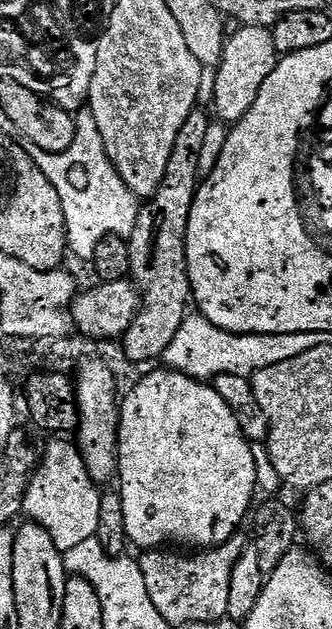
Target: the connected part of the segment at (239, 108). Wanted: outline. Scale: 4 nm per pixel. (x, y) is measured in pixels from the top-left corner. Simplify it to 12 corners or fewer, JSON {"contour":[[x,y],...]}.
{"contour":[[270,27],[226,38],[216,67],[216,117],[251,112],[279,55]]}

